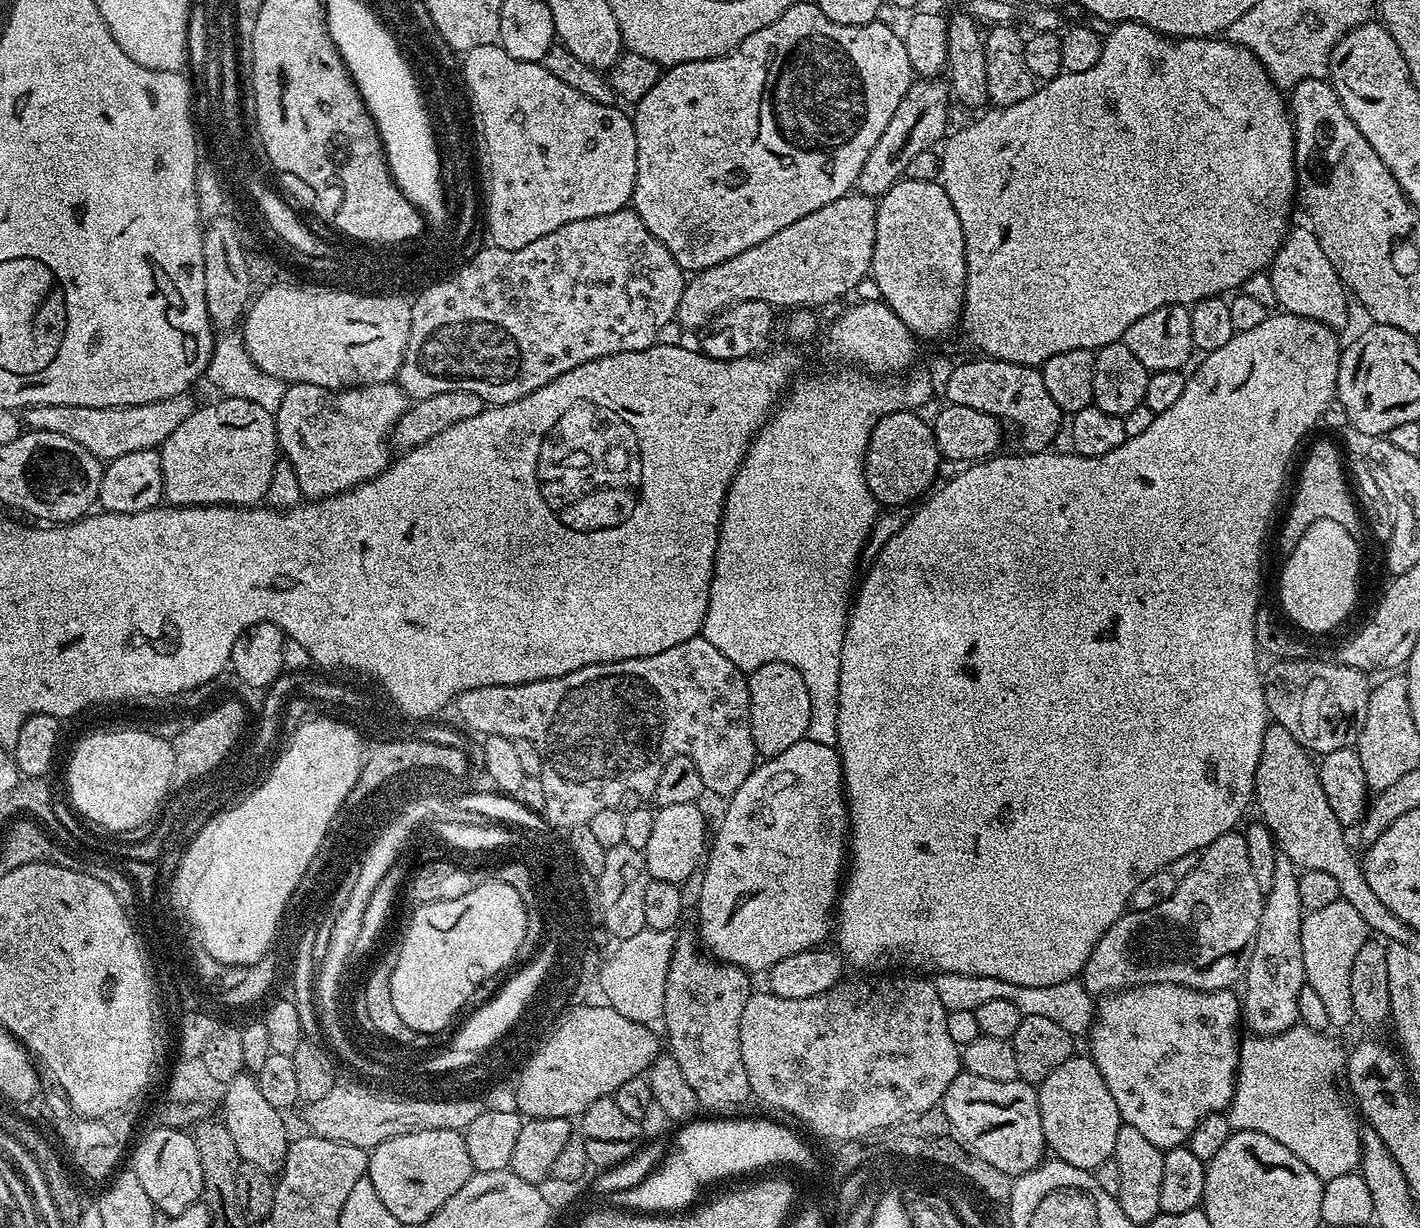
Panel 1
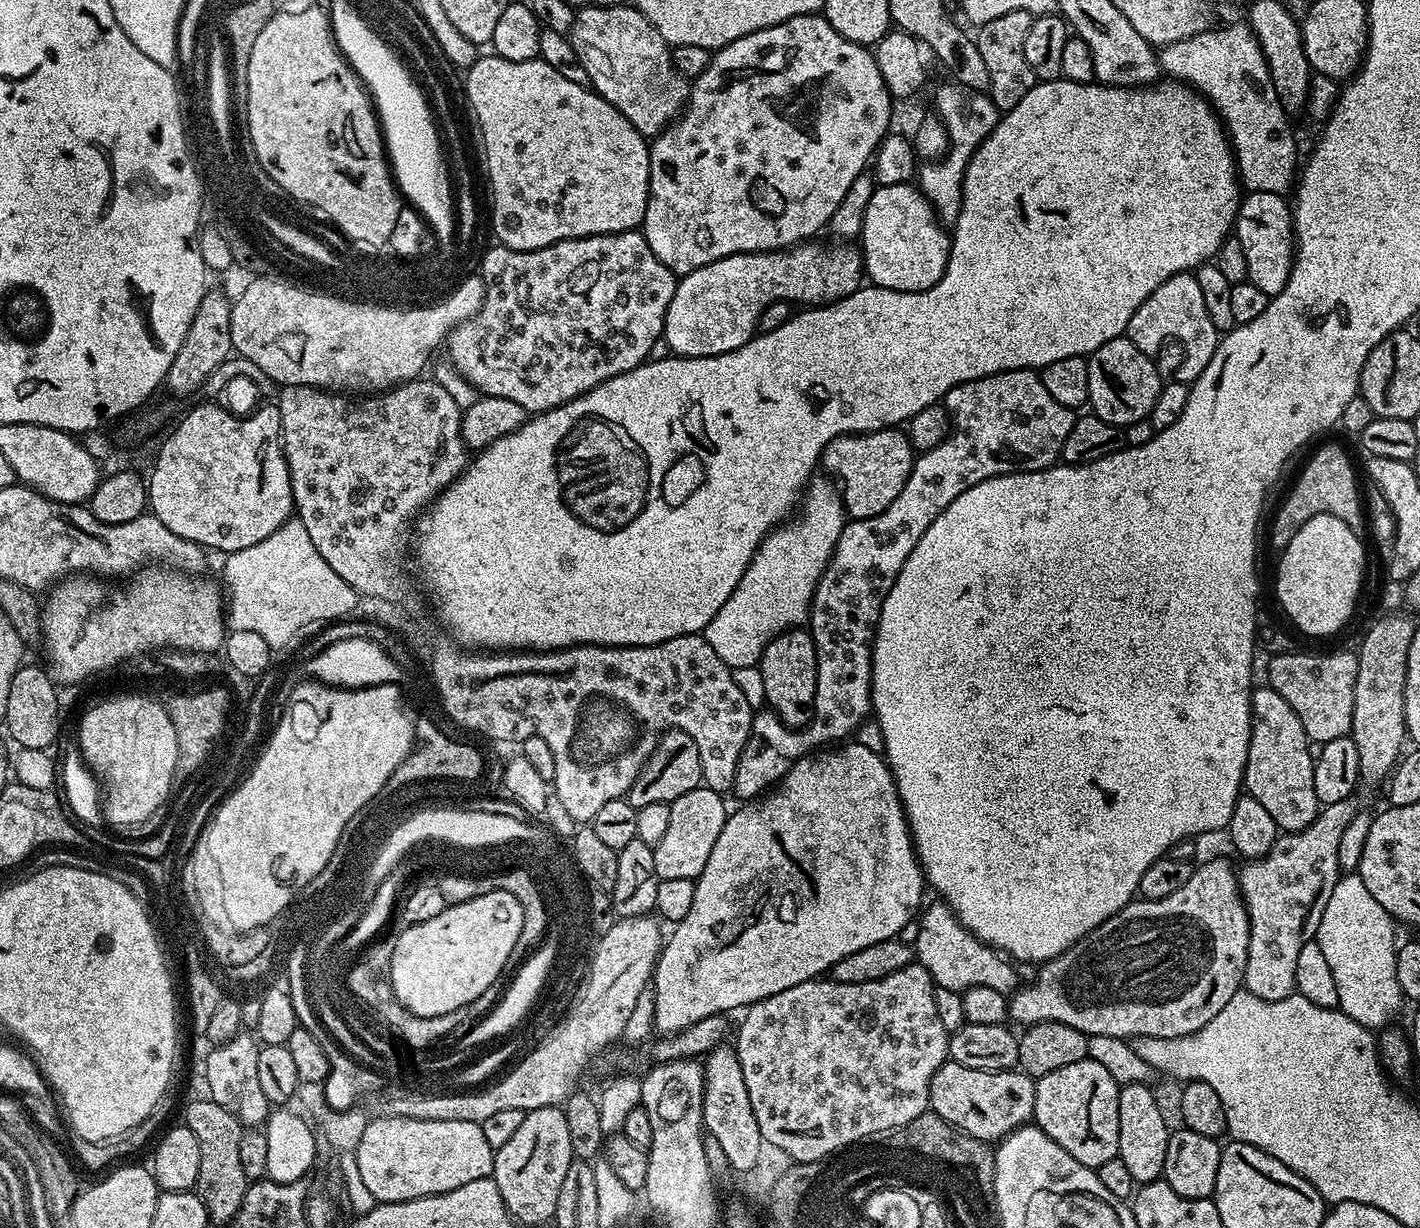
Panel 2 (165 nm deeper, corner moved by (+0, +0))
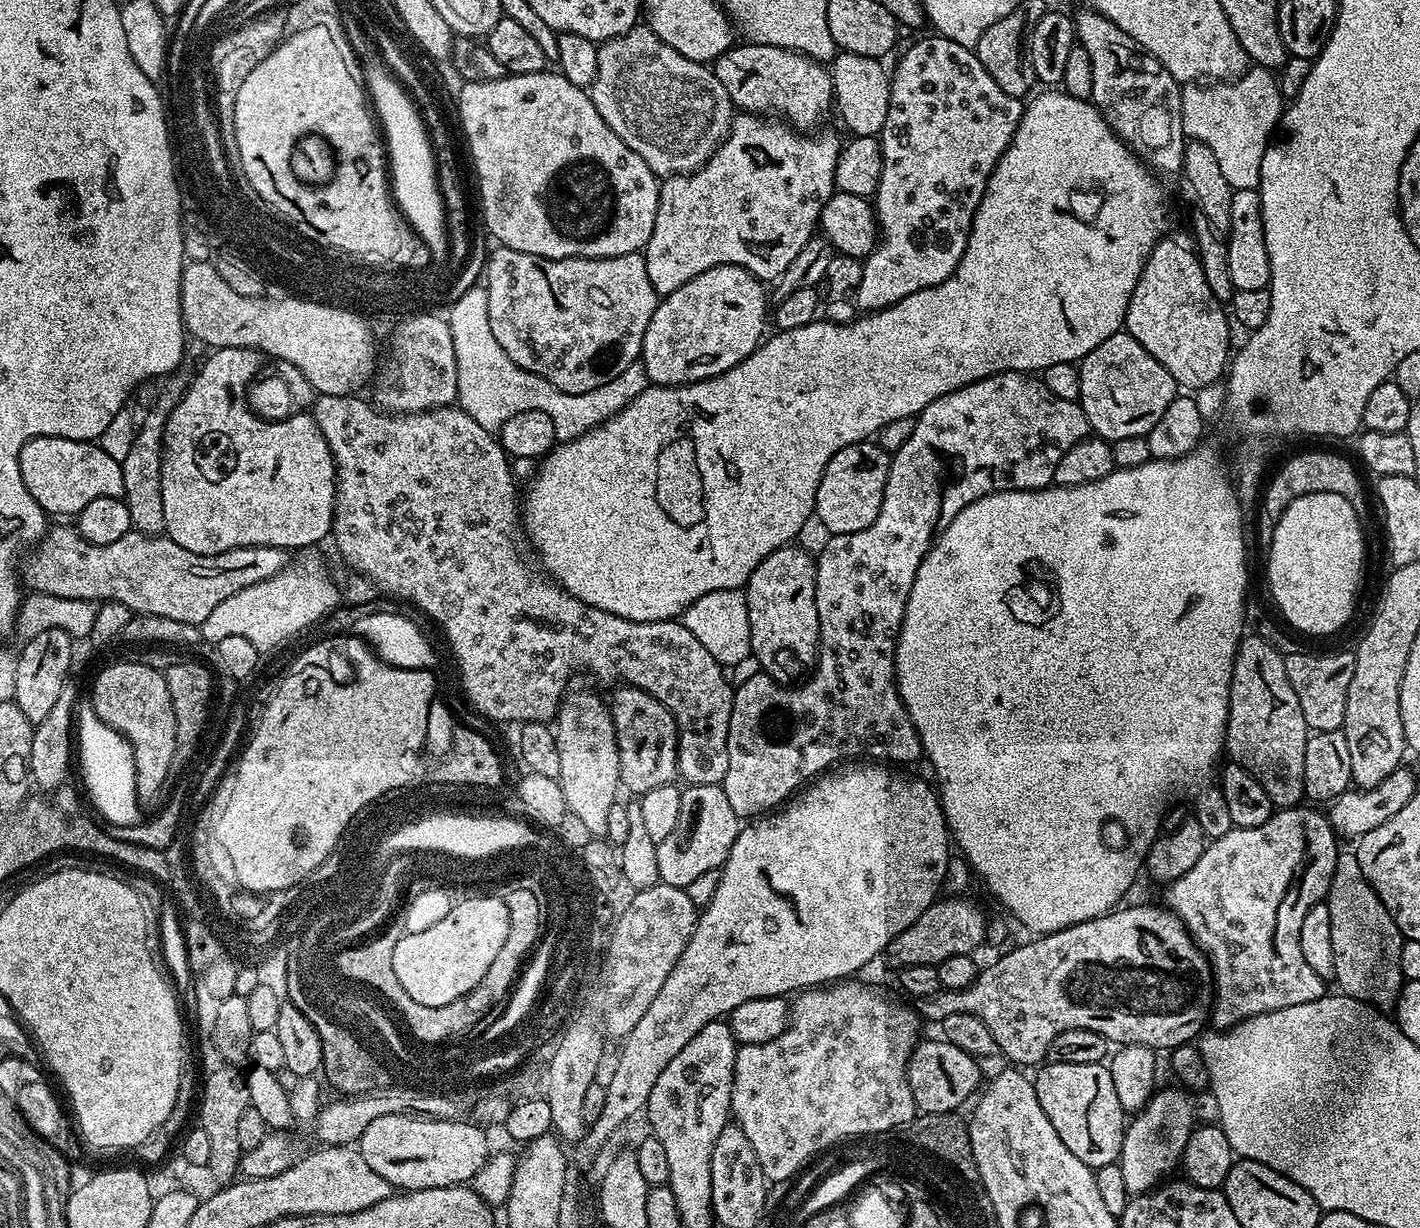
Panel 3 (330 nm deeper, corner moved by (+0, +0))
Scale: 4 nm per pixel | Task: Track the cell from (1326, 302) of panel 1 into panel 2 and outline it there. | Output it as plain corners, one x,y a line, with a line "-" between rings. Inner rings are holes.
1248,192
1240,201
1240,209
1236,211
1236,222
1234,225
1234,238
1242,246
1242,250
1246,254
1246,270
1248,271
1247,280
1254,286
1258,286
1258,290
1262,290
1262,294
1266,294
1270,298
1278,295
1286,286
1288,275
1292,272
1292,261
1294,259
1294,233
1292,230
1292,210
1289,201
1284,201
1285,197
1279,192

